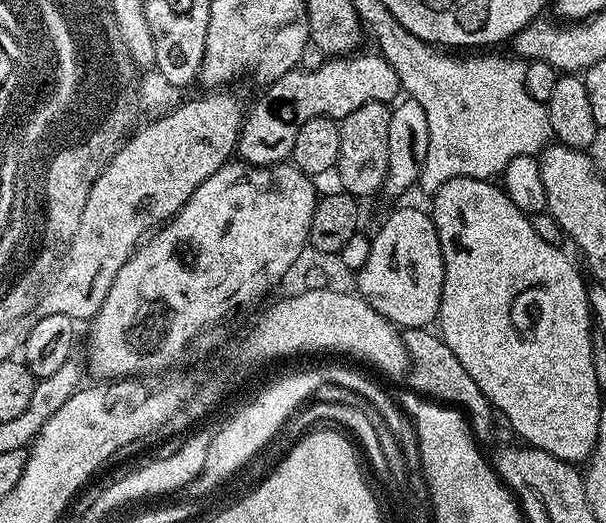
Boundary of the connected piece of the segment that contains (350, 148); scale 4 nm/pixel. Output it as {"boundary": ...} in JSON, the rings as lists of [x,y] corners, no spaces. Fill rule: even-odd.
{"boundary":[[[366,102],[366,106],[358,106],[354,114],[350,114],[345,120],[339,121],[340,137],[342,146],[338,150],[338,162],[334,169],[335,175],[340,175],[339,187],[350,195],[363,198],[363,196],[372,196],[381,191],[384,186],[384,179],[387,178],[387,126],[389,105],[385,102]]]}

